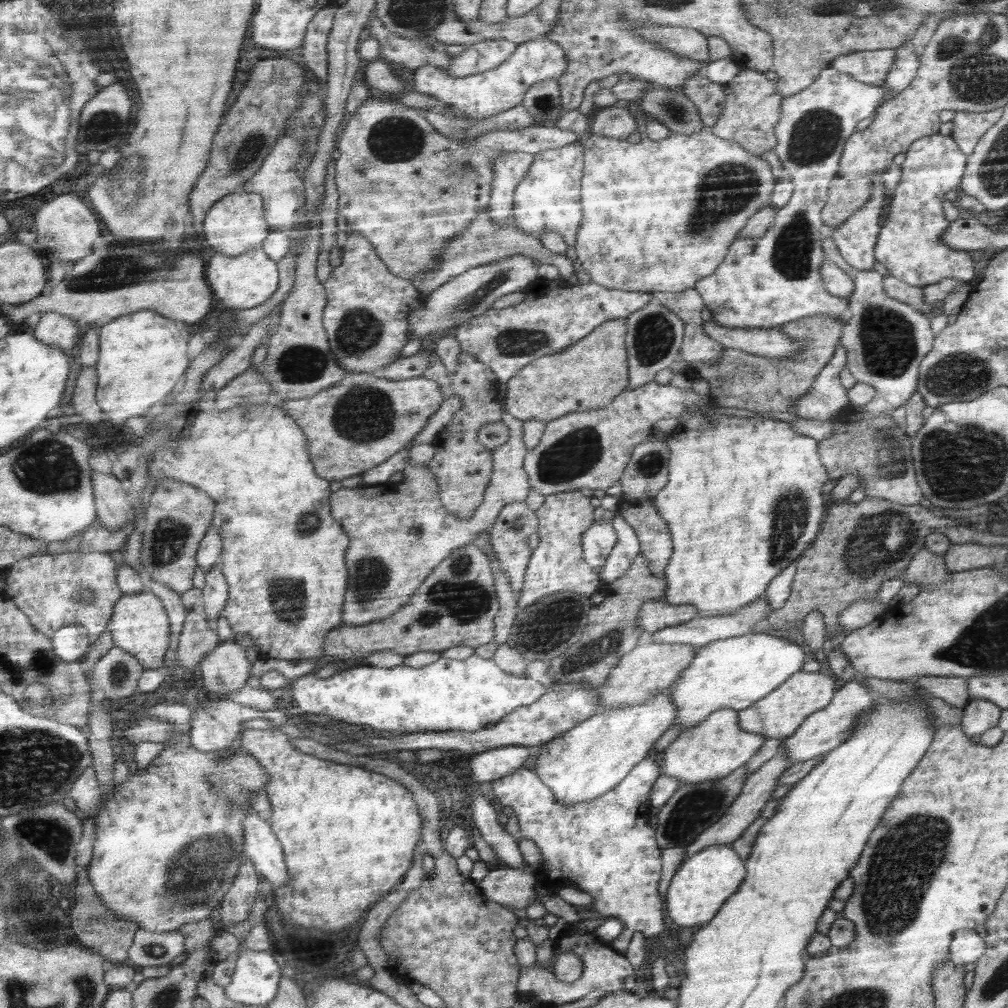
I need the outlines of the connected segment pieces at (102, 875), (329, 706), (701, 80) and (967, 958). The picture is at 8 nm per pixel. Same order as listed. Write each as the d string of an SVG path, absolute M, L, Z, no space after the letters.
M180 744L180 746L167 746L150 764L148 769L140 769L137 773L132 774L129 773L126 781L124 781L119 787L119 791L116 792L114 797L108 799L108 803L106 806L102 808L100 814L95 817L96 826L96 841L94 841L93 846L93 859L89 865L90 873L92 876L92 882L94 882L96 886L96 893L99 893L99 898L104 901L104 904L108 904L108 908L112 911L116 912L122 920L127 920L128 922L138 922L141 928L151 929L152 932L176 932L179 931L180 928L186 927L187 924L192 924L196 922L202 922L202 920L208 920L210 916L212 916L212 912L216 910L216 908L221 908L225 899L227 899L228 892L231 892L232 884L235 883L236 878L238 878L238 870L240 870L240 866L244 864L244 851L246 850L246 832L244 832L244 819L247 818L246 812L252 808L252 800L251 795L252 792L260 792L260 790L265 790L267 786L268 780L270 780L270 775L267 774L266 769L264 769L263 765L259 763L259 761L250 754L246 753L244 750L239 749L235 752L230 752L230 748L226 748L225 750L219 750L218 752L206 752L204 750L200 750L194 746L194 744Z
M476 654L466 660L440 657L422 668L410 668L406 665L382 668L362 664L326 679L310 673L293 680L291 685L295 703L304 712L328 714L334 720L371 726L381 732L398 730L403 734L440 731L440 728L442 731L479 731L484 726L498 724L511 712L534 704L555 689L539 684L538 680L527 675L515 676L504 672L494 660L484 659Z
M702 70L696 71L696 74L687 80L684 93L699 107L700 116L707 128L716 123L728 100L725 86L710 84Z
M962 928L955 932L951 940L949 958L956 964L970 967L985 951L985 938L974 929Z

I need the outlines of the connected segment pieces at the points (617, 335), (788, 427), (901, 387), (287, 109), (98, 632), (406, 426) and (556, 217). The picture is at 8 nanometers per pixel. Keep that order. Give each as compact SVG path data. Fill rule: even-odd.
M615 318L596 327L578 343L528 363L515 378L508 379L504 408L522 422L536 420L547 424L569 413L607 407L630 386L626 336L626 320Z
M696 403L687 408L684 415L691 415L688 420L678 422L678 426L665 438L669 448L669 471L668 483L652 498L658 516L666 520L670 536L672 538L672 556L666 565L665 576L667 577L666 600L673 605L694 605L699 610L699 617L723 616L732 612L738 612L748 603L755 602L765 594L770 580L776 578L790 562L796 562L800 555L818 538L820 522L824 516L824 494L822 486L828 482L828 469L823 464L819 453L820 441L806 436L798 431L792 424L774 419L738 418L738 416L726 416L720 412L714 412L715 404Z
M874 269L858 272L853 283L855 284L854 291L848 300L851 319L843 326L843 336L839 339L838 344L844 347L846 368L850 370L857 382L866 382L866 384L874 386L874 390L876 390L874 398L863 406L860 414L855 416L856 421L861 421L864 418L874 419L885 413L890 414L898 406L906 404L906 401L917 392L921 378L919 367L928 352L932 350L936 334L930 328L930 317L904 301L896 301L887 295L884 291L883 276Z
M268 58L254 66L250 74L250 82L240 96L240 102L230 112L222 136L216 136L216 148L212 150L212 164L208 172L200 178L196 192L192 192L192 206L196 214L196 230L201 240L209 242L204 234L206 212L228 194L243 193L248 180L259 172L275 144L288 131L288 117L296 109L296 94L304 84L304 70L298 63L289 58ZM222 146L222 156L220 156Z
M75 551L74 553L38 554L20 560L20 563L1 571L6 576L4 596L14 600L32 619L31 624L52 639L64 626L78 624L89 629L93 644L99 642L115 616L117 604L125 595L123 588L120 588L118 562L110 552Z
M348 374L344 376L339 383L337 383L334 387L326 388L322 392L318 392L314 396L305 398L305 399L287 399L282 401L282 403L278 403L280 408L284 408L284 412L288 412L291 418L296 422L296 425L300 427L300 430L304 432L304 436L307 437L308 440L308 454L312 458L312 461L315 464L315 473L320 476L320 478L325 478L326 480L344 480L344 478L348 478L350 476L356 476L356 474L362 474L370 468L374 468L382 462L388 460L393 454L396 452L400 452L402 448L406 448L410 442L412 442L412 438L416 438L416 434L420 434L422 432L422 428L426 427L430 422L431 417L435 415L439 408L443 404L443 391L442 386L438 384L436 381L431 381L427 377L412 377L404 380L386 380L386 378L382 377L374 377L368 376L367 374L353 374L352 376Z
M582 142L537 154L525 179L515 189L513 226L537 239L542 238L546 232L558 232L573 249L576 244L574 238L582 220L580 182L584 168Z

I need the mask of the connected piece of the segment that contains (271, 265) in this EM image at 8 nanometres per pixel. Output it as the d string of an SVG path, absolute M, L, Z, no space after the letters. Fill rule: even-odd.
M252 249L244 252L243 255L229 255L228 253L214 253L214 256L208 262L208 276L210 276L210 285L214 288L215 294L220 298L221 302L230 309L247 309L259 307L279 288L279 268L275 260L260 249Z

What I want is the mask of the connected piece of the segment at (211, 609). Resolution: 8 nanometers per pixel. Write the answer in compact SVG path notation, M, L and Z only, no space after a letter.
M222 564L214 566L214 570L206 574L206 586L203 589L205 612L212 626L216 627L218 618L224 616L231 599L231 584L224 574Z

